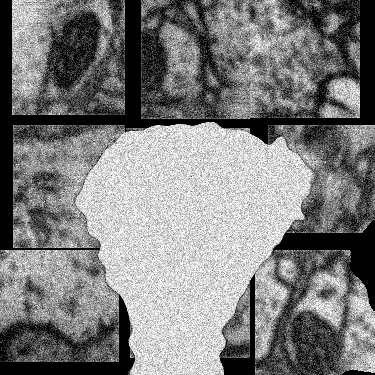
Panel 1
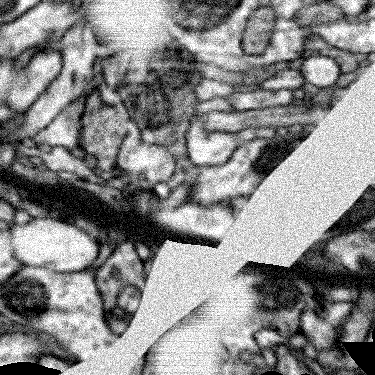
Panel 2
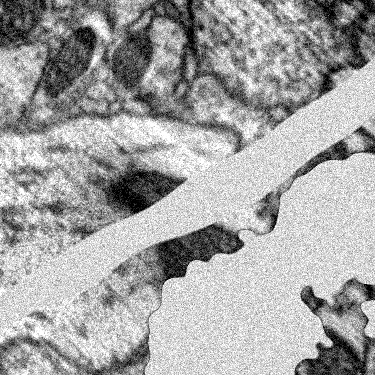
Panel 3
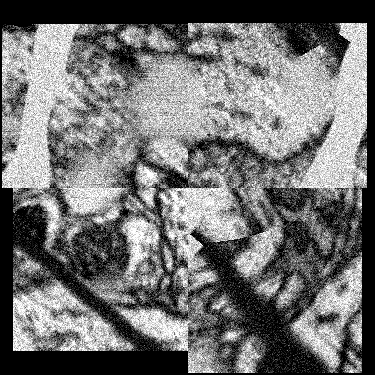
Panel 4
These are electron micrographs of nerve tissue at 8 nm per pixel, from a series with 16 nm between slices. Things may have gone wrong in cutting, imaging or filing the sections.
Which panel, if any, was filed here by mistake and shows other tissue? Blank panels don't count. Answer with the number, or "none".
2

